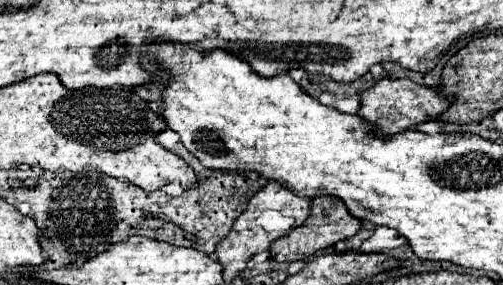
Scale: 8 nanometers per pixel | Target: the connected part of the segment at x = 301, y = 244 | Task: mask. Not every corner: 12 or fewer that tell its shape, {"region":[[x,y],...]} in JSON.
{"region":[[313,199],[301,227],[273,241],[277,261],[331,249],[361,229],[341,199]]}

